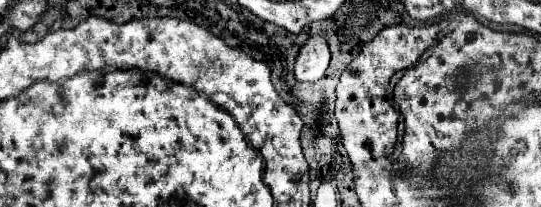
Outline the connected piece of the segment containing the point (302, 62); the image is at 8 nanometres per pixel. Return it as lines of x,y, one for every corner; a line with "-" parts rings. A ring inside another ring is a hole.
310,36
308,42
300,48
296,58
296,80
300,82
316,82
324,76
330,64
330,50
322,36

